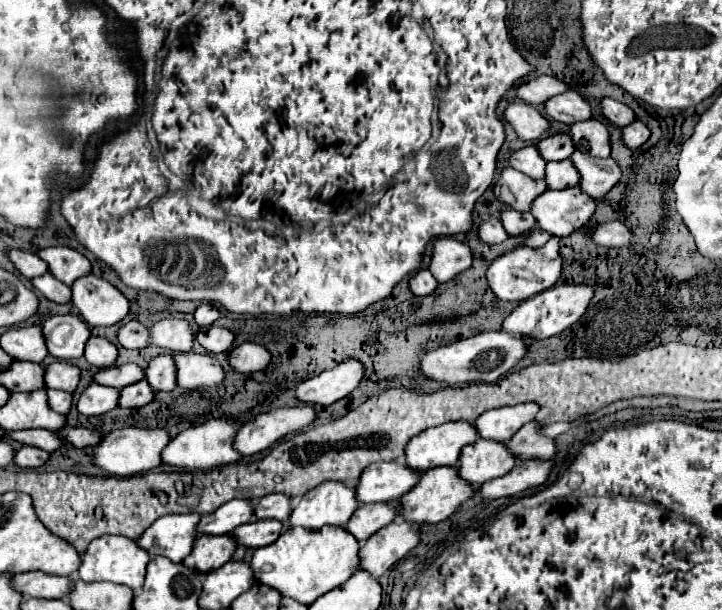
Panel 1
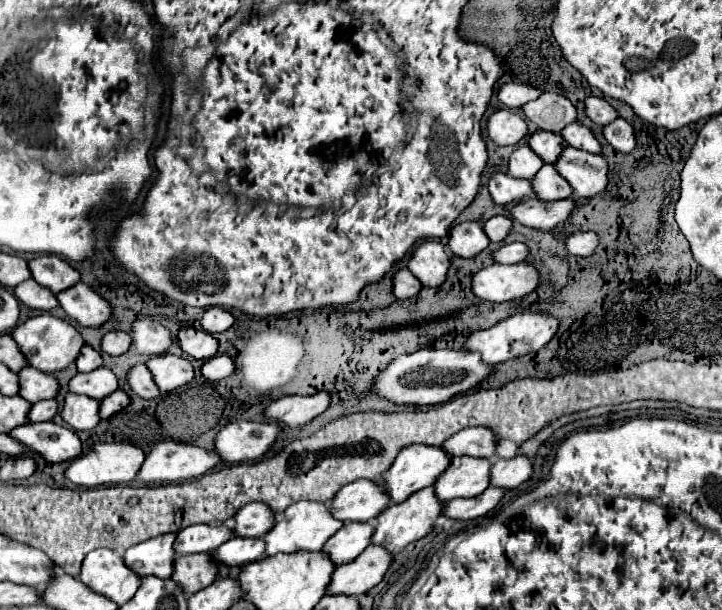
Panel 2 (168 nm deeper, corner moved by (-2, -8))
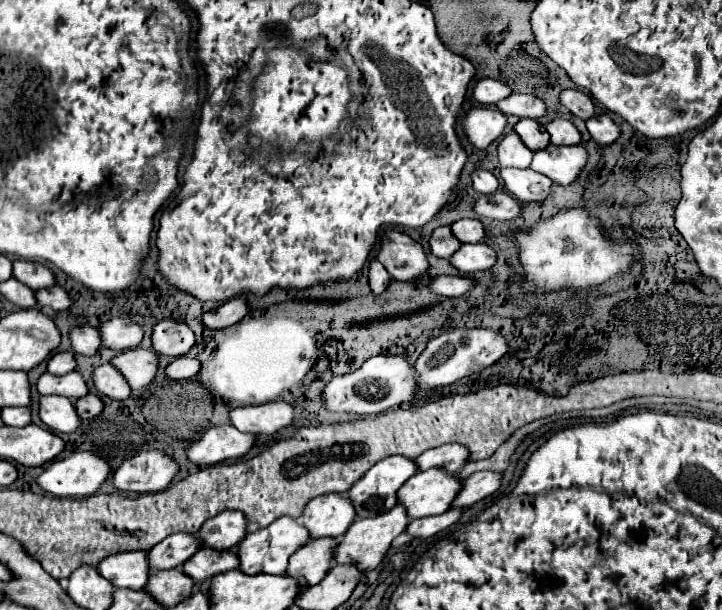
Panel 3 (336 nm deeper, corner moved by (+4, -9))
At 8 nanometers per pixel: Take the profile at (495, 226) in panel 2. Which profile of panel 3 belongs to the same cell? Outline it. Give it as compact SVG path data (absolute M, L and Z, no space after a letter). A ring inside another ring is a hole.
M460 219L452 223L452 233L462 243L482 243L486 239L484 225L478 219Z

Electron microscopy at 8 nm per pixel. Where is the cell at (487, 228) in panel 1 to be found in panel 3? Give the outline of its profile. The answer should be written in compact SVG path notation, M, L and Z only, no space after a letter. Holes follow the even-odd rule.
M438 227L438 229L434 229L434 233L430 237L430 249L436 257L450 259L452 253L456 253L456 249L460 249L460 245L462 243L456 241L450 227Z

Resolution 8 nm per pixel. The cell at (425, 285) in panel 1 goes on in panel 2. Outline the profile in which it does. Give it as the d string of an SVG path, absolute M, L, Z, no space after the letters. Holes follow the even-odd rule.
M406 268L396 270L392 276L392 284L394 284L394 296L398 300L404 298L412 298L420 292L422 284L418 284L418 280L414 280L414 276L410 276L410 272L406 272Z

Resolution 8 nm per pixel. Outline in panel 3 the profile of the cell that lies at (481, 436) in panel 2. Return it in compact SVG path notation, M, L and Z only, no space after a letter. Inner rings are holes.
M448 443L448 445L440 445L436 449L428 449L424 451L416 463L420 471L426 471L430 467L442 467L448 473L456 473L460 467L464 467L464 463L468 461L470 453L464 445L456 445L456 443Z

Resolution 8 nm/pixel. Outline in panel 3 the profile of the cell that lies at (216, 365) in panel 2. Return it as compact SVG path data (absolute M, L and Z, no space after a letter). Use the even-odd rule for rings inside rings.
M178 357L176 361L172 361L166 367L166 375L170 379L190 379L194 377L198 371L202 369L198 359L190 359L190 357Z

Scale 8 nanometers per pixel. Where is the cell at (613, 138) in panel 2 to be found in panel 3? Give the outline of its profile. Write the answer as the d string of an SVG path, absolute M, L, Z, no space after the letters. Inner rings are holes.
M596 115L596 117L588 119L588 121L586 121L586 127L588 127L592 139L594 139L598 145L602 145L602 147L612 145L612 143L620 137L618 125L616 125L608 115Z

